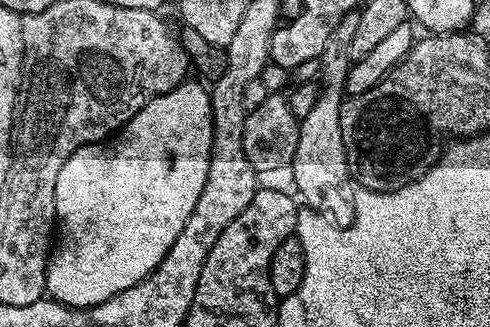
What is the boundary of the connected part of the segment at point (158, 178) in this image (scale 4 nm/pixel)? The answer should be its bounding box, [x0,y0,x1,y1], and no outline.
[44,80,212,308]

